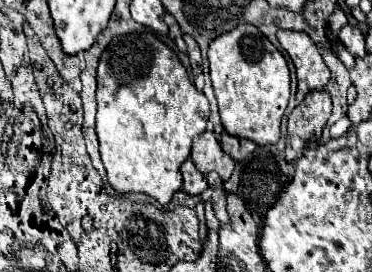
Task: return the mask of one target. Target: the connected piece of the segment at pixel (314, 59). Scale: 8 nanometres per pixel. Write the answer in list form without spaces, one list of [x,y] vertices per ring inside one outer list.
[[[279,30],[277,38],[283,50],[291,56],[297,70],[297,102],[305,98],[311,90],[323,90],[331,78],[329,68],[323,64],[323,58],[315,46],[315,42],[305,32],[287,32]]]

